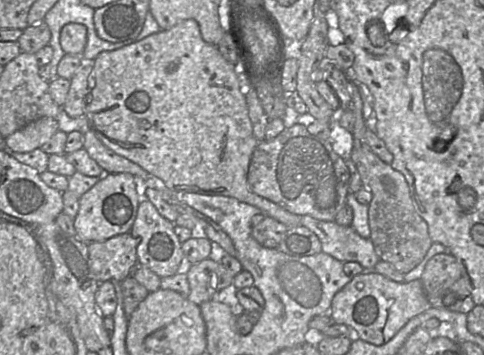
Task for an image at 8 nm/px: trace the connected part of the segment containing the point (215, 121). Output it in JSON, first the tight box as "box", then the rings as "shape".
{"box":[84,20,303,227],"shape":[[[185,20],[185,21],[182,21],[182,22],[179,22],[179,23],[178,23],[178,24],[176,24],[176,25],[175,25],[175,26],[173,26],[173,27],[172,27],[172,28],[170,28],[170,29],[167,29],[167,30],[161,30],[161,31],[160,31],[160,32],[157,32],[157,33],[154,33],[154,34],[152,34],[152,35],[150,35],[150,36],[147,36],[147,37],[145,37],[145,38],[143,38],[143,39],[141,39],[141,40],[139,40],[139,41],[137,41],[137,42],[135,42],[135,43],[133,43],[133,44],[131,44],[131,45],[128,45],[128,46],[126,46],[126,47],[122,47],[122,48],[119,48],[119,49],[116,49],[116,50],[110,50],[110,51],[104,51],[104,52],[101,52],[101,53],[99,53],[99,55],[98,55],[98,56],[97,56],[97,57],[96,57],[96,58],[95,58],[95,59],[94,59],[94,65],[93,65],[93,69],[92,69],[92,71],[91,71],[91,73],[90,73],[90,98],[89,98],[89,99],[88,99],[88,100],[86,100],[86,101],[87,101],[87,102],[86,102],[86,110],[85,110],[85,113],[84,113],[84,115],[85,115],[85,116],[86,116],[86,118],[87,118],[87,121],[88,121],[88,124],[89,124],[89,128],[90,128],[90,130],[91,130],[91,131],[92,131],[92,132],[93,132],[93,133],[94,133],[94,135],[95,135],[95,136],[96,136],[96,137],[97,137],[97,138],[98,138],[98,139],[100,139],[100,140],[101,140],[101,141],[102,141],[102,143],[103,143],[103,144],[104,144],[104,145],[105,145],[105,146],[106,146],[106,147],[108,147],[108,148],[109,148],[109,149],[111,149],[111,150],[112,150],[112,151],[114,151],[114,152],[115,152],[115,153],[116,153],[116,154],[118,154],[118,155],[120,155],[120,156],[123,156],[123,157],[125,157],[125,158],[127,158],[127,159],[129,159],[129,160],[130,160],[130,161],[132,161],[132,162],[134,162],[134,163],[136,163],[136,164],[137,164],[137,165],[139,165],[139,166],[140,166],[140,167],[142,167],[142,168],[143,168],[143,169],[144,169],[144,170],[145,170],[145,171],[147,171],[147,172],[148,172],[148,173],[149,173],[149,174],[150,174],[150,175],[152,175],[152,176],[153,176],[153,177],[155,177],[155,178],[158,178],[158,179],[159,179],[159,180],[161,180],[161,181],[162,181],[162,182],[163,182],[163,183],[164,183],[164,185],[165,185],[165,186],[166,186],[166,187],[168,187],[168,188],[169,188],[169,189],[172,189],[172,190],[175,190],[175,191],[186,191],[186,192],[193,192],[193,193],[197,193],[197,194],[203,194],[203,195],[222,195],[222,196],[228,196],[228,197],[233,197],[233,198],[236,198],[236,199],[237,199],[237,200],[239,200],[239,201],[241,201],[241,202],[244,202],[244,203],[247,203],[247,204],[250,204],[250,205],[253,205],[253,206],[255,206],[255,207],[257,207],[257,208],[259,208],[259,209],[260,209],[260,210],[261,210],[261,211],[262,211],[262,212],[264,212],[264,213],[266,213],[266,215],[267,215],[267,216],[269,216],[269,217],[271,217],[271,218],[274,218],[274,219],[275,219],[275,220],[277,220],[277,221],[279,221],[279,222],[281,222],[281,223],[283,223],[283,224],[284,224],[284,225],[285,225],[285,226],[287,226],[287,227],[297,227],[297,226],[303,226],[303,225],[302,225],[302,223],[301,223],[301,216],[303,216],[303,215],[297,215],[297,214],[294,214],[294,213],[291,213],[291,212],[289,212],[289,211],[287,211],[287,210],[286,210],[286,209],[284,209],[284,208],[282,208],[282,207],[281,207],[281,206],[279,206],[279,205],[277,205],[277,204],[276,204],[276,203],[274,203],[274,202],[272,202],[272,201],[270,201],[270,200],[268,200],[268,199],[266,199],[266,198],[263,198],[263,197],[261,197],[261,196],[259,196],[259,195],[257,195],[257,194],[255,194],[255,193],[253,193],[253,192],[252,192],[252,191],[251,191],[251,190],[250,190],[250,188],[249,188],[249,186],[248,186],[248,180],[247,180],[247,177],[248,177],[248,170],[249,170],[249,165],[250,165],[250,161],[251,161],[251,157],[252,157],[252,154],[253,154],[253,152],[254,152],[254,150],[255,150],[255,148],[256,148],[256,146],[257,146],[257,145],[258,145],[258,143],[259,143],[259,141],[258,141],[258,140],[257,140],[257,139],[256,139],[256,138],[255,138],[255,136],[254,136],[254,134],[253,134],[253,129],[252,129],[252,124],[251,124],[251,121],[250,121],[250,118],[249,118],[249,115],[248,115],[248,107],[247,107],[247,102],[246,102],[246,97],[245,97],[245,94],[244,94],[244,90],[243,90],[243,89],[242,89],[242,88],[241,88],[241,82],[240,82],[240,79],[239,79],[239,73],[241,73],[241,74],[242,74],[242,76],[243,76],[243,80],[244,80],[244,82],[245,82],[245,84],[246,84],[246,80],[245,80],[245,77],[244,77],[244,75],[243,75],[243,73],[242,73],[242,71],[241,71],[241,70],[240,70],[240,67],[239,67],[239,65],[238,65],[238,63],[237,63],[237,64],[232,64],[232,63],[230,63],[230,62],[228,62],[228,61],[227,61],[227,60],[226,60],[226,59],[225,59],[225,58],[224,58],[224,57],[223,57],[223,56],[222,56],[222,54],[221,54],[221,53],[220,53],[220,51],[219,51],[219,49],[218,49],[218,46],[215,46],[215,45],[211,45],[211,44],[209,44],[209,43],[207,43],[207,42],[205,42],[205,41],[204,41],[204,40],[203,40],[203,38],[202,38],[202,36],[201,36],[201,33],[200,33],[200,28],[199,28],[199,25],[198,25],[198,23],[197,23],[197,22],[196,22],[196,21],[195,21],[195,20]]]}

